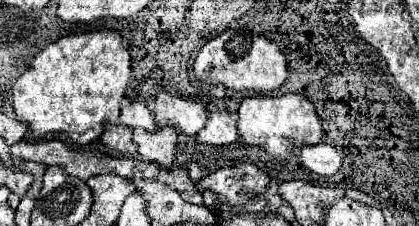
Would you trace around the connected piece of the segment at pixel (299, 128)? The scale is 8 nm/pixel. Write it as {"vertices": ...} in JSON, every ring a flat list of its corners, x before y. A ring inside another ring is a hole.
{"vertices":[[285,93,277,97,271,95,245,97,239,107,237,129,247,145,257,145,275,159,287,159,289,155,297,155,303,143,317,143,323,137,323,129,319,125,315,107,301,93]]}

